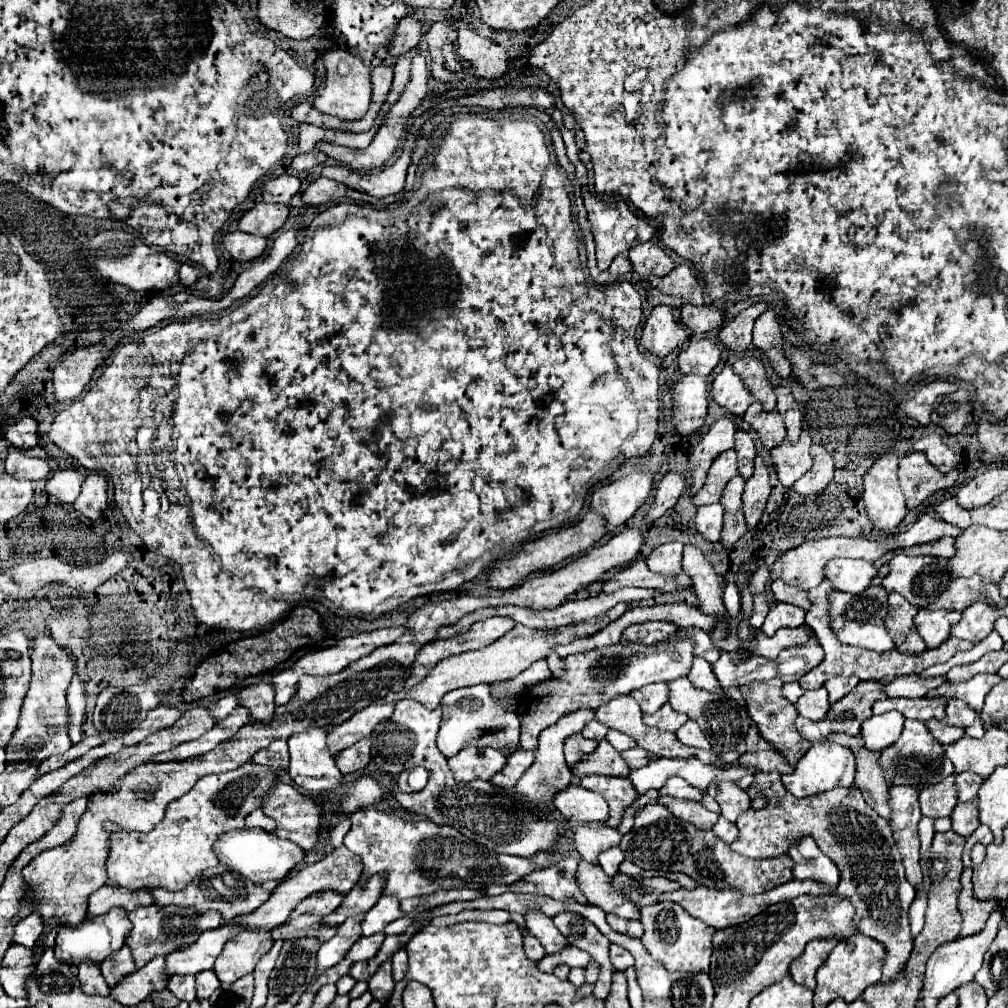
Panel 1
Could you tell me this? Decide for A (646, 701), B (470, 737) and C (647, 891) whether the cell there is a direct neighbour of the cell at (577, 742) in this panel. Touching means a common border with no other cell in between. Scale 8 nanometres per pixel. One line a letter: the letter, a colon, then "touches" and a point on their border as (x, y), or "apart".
A: apart
B: apart
C: apart

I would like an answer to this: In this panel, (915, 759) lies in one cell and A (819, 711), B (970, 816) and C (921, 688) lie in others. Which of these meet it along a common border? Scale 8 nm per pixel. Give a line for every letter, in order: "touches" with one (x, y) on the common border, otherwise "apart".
A: apart
B: apart
C: apart

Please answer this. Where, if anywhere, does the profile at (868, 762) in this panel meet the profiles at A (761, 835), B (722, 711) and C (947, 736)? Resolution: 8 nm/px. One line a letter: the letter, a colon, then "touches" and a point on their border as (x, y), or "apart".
A: touches (868, 804)
B: apart
C: apart

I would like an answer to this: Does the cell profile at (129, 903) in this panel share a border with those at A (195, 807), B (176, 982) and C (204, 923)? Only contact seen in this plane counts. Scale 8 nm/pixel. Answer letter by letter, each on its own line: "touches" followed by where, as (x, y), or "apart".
A: touches (131, 889)
B: apart
C: touches (140, 906)

